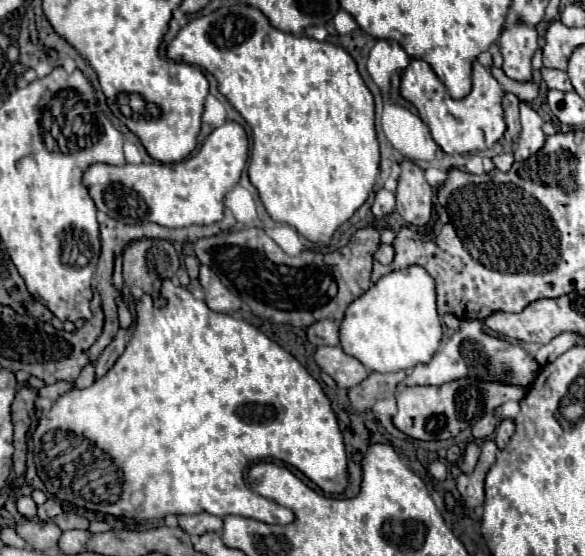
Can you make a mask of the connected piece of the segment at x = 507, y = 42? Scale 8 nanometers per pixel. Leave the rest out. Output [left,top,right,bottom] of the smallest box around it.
[500,21,538,83]

